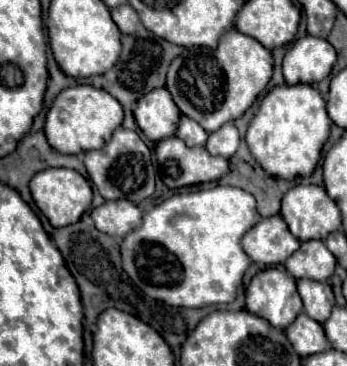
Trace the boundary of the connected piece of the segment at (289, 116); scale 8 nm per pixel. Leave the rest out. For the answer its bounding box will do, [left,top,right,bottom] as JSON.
[247,85,331,179]

